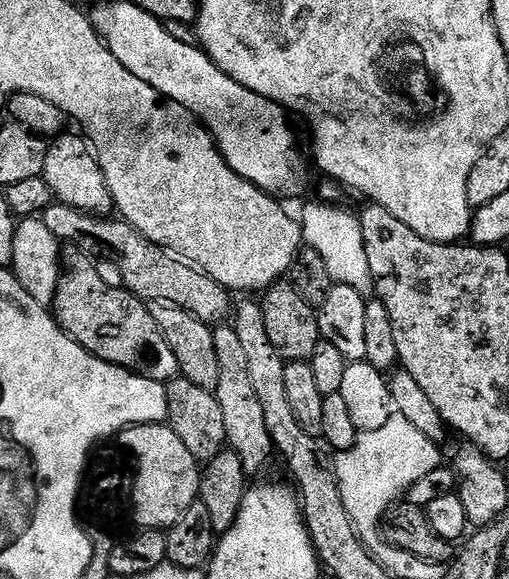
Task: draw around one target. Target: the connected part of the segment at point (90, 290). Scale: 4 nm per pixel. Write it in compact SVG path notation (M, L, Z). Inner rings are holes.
M88 265L65 268L50 309L64 332L70 334L90 355L111 365L128 369L146 379L176 380L180 376L178 359L162 335L151 308L119 284L111 285Z

